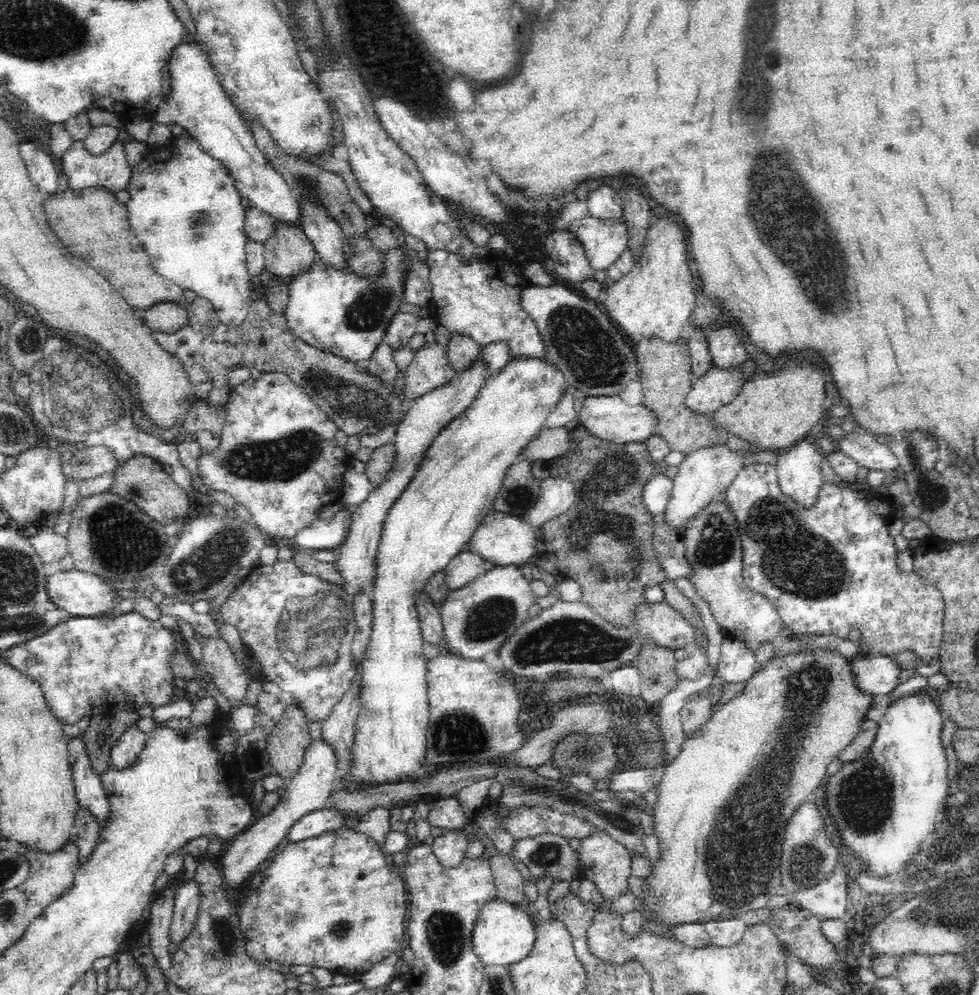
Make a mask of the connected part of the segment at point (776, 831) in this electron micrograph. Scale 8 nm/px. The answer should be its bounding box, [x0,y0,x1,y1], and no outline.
[641,648,874,940]

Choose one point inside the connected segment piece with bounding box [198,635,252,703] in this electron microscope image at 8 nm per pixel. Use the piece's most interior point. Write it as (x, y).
(230, 679)

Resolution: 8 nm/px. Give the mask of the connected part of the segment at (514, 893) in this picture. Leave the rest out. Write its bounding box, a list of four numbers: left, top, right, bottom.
[489,852,525,904]

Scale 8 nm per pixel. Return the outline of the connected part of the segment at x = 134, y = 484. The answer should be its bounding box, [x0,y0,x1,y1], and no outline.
[108,456,190,525]

